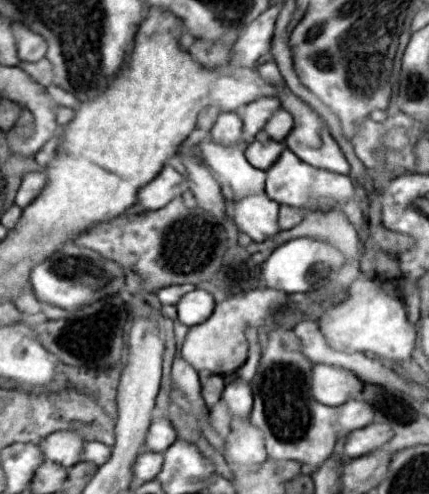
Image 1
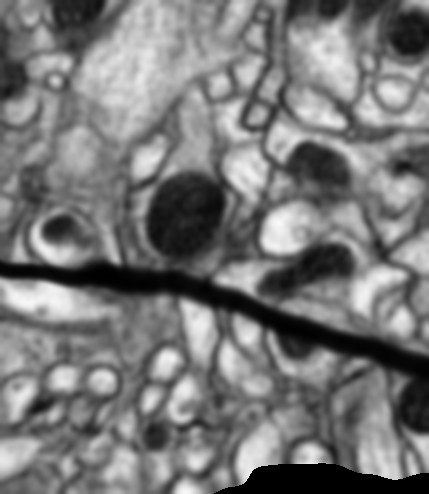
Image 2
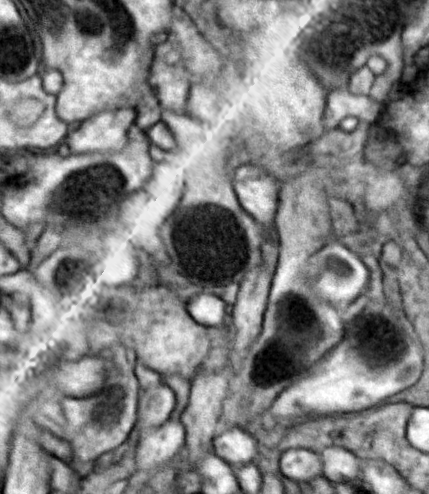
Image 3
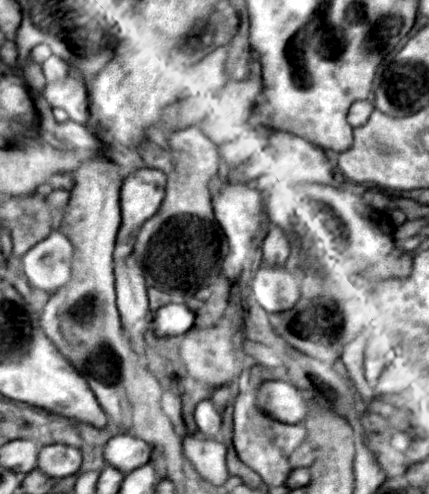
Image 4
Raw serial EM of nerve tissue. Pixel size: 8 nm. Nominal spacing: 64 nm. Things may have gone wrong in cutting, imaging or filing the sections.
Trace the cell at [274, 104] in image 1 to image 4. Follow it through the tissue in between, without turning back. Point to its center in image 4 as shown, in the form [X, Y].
[237, 99]

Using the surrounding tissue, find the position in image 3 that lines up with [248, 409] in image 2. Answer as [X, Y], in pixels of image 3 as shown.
[148, 480]

